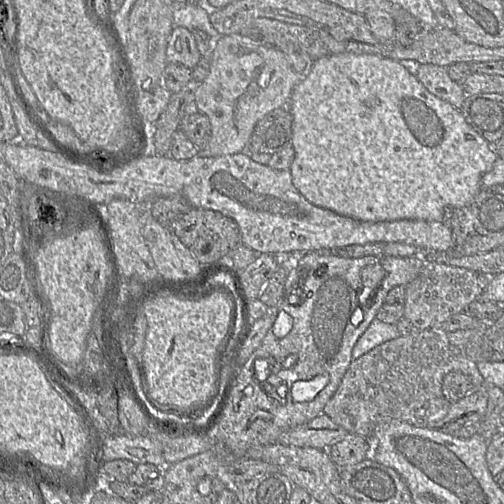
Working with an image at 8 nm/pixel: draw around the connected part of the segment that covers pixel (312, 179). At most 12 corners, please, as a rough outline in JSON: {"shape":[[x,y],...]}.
{"shape":[[398,61],[294,87],[290,172],[362,222],[445,222],[498,157]]}

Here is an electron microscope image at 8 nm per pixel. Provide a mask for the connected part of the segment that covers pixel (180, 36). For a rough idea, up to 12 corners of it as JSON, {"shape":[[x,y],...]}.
{"shape":[[175,26],[168,63],[193,69],[202,58],[192,32]]}

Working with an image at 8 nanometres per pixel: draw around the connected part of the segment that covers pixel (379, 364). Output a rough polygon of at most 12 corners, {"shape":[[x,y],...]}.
{"shape":[[441,328],[353,360],[323,413],[370,438],[426,427],[451,405],[443,379],[488,385]]}

